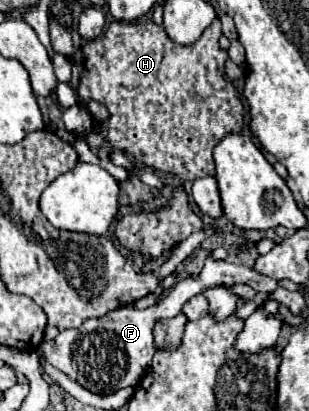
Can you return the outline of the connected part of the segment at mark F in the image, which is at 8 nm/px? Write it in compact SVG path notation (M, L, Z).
M208 255L205 258L203 269L196 279L178 281L170 293L158 301L156 305L136 311L128 307L120 307L116 311L110 311L108 315L100 319L88 319L78 329L66 329L60 331L52 341L42 341L38 351L42 349L42 357L56 367L58 371L66 373L70 379L78 381L82 387L90 389L92 393L114 393L124 387L134 387L140 383L140 379L150 369L152 357L156 353L152 331L156 321L176 317L180 313L180 307L194 295L198 295L205 287L216 287L224 283L226 287L236 283L246 283L258 293L272 293L278 287L278 281L256 273L250 267L234 265L228 261L212 260Z

